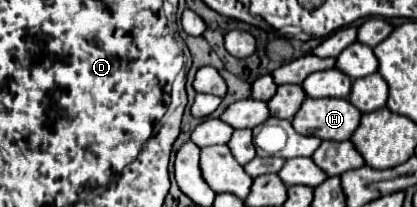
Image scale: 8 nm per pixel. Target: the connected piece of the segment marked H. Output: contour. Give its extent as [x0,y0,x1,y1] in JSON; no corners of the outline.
[293,98,361,140]

